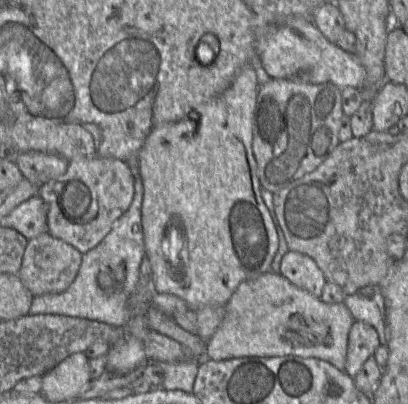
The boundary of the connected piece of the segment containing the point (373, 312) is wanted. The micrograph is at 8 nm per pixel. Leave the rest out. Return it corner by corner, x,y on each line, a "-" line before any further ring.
358,293
345,296
343,303
350,311
354,321
366,322
373,326
378,334
379,344
387,344
387,325
382,303

